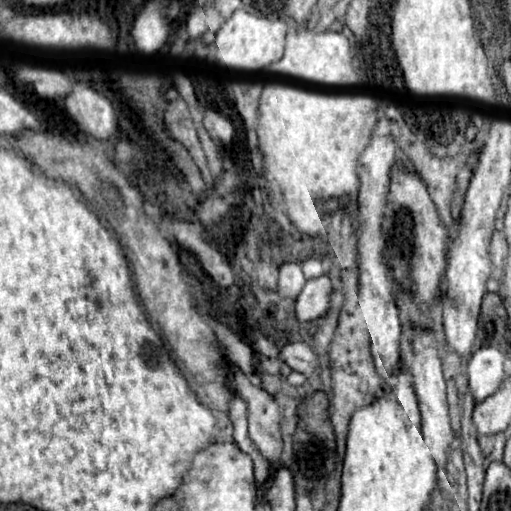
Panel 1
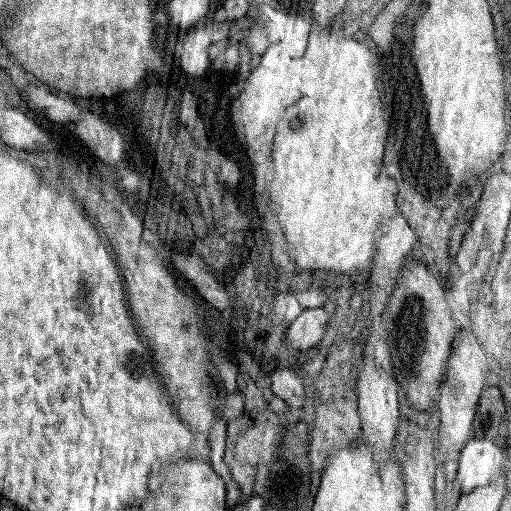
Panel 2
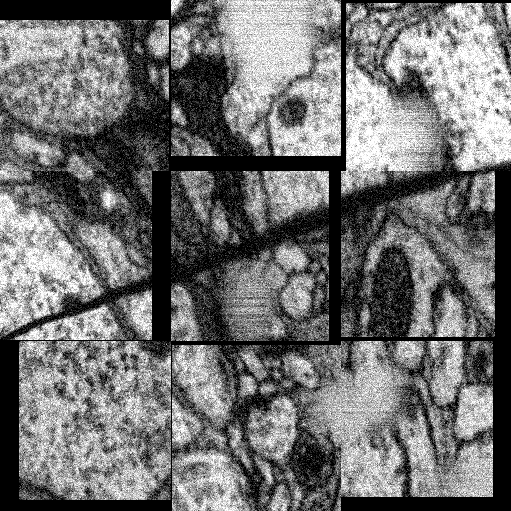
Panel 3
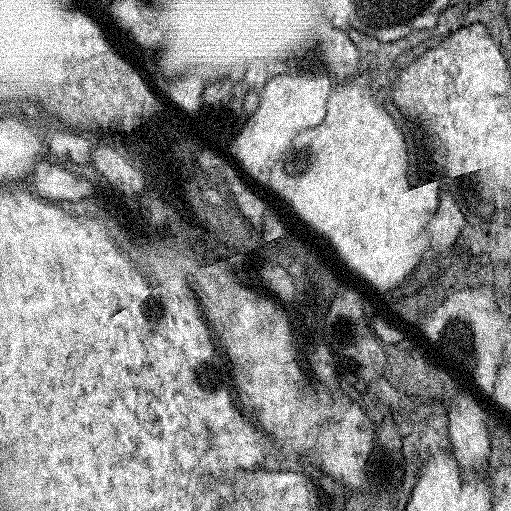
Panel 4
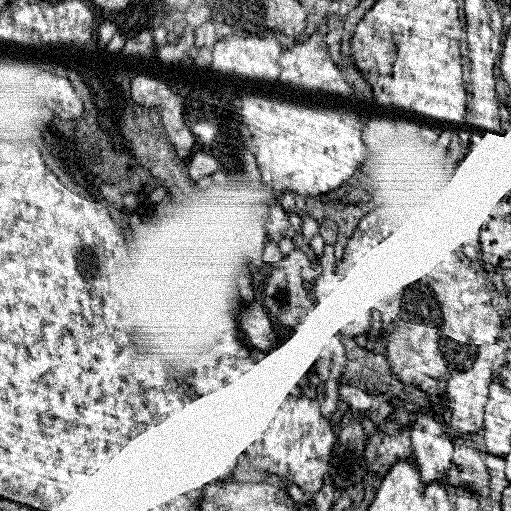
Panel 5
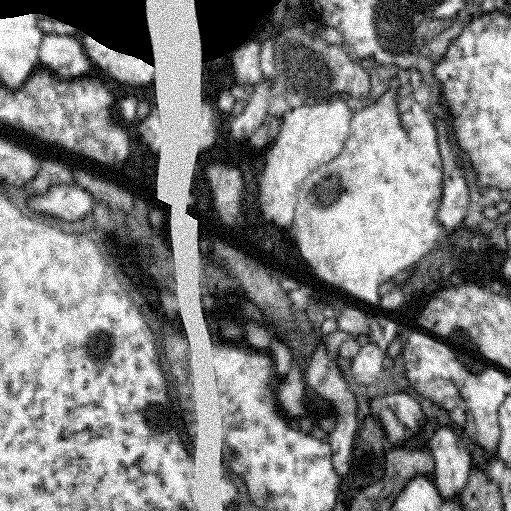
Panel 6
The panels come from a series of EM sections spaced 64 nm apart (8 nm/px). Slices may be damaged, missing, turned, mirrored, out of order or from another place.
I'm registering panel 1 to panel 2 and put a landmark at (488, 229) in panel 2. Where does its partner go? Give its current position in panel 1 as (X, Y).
(495, 160)

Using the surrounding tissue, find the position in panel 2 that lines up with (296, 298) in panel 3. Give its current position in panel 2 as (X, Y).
(308, 328)

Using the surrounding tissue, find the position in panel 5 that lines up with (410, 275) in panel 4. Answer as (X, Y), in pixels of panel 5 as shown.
(346, 186)

